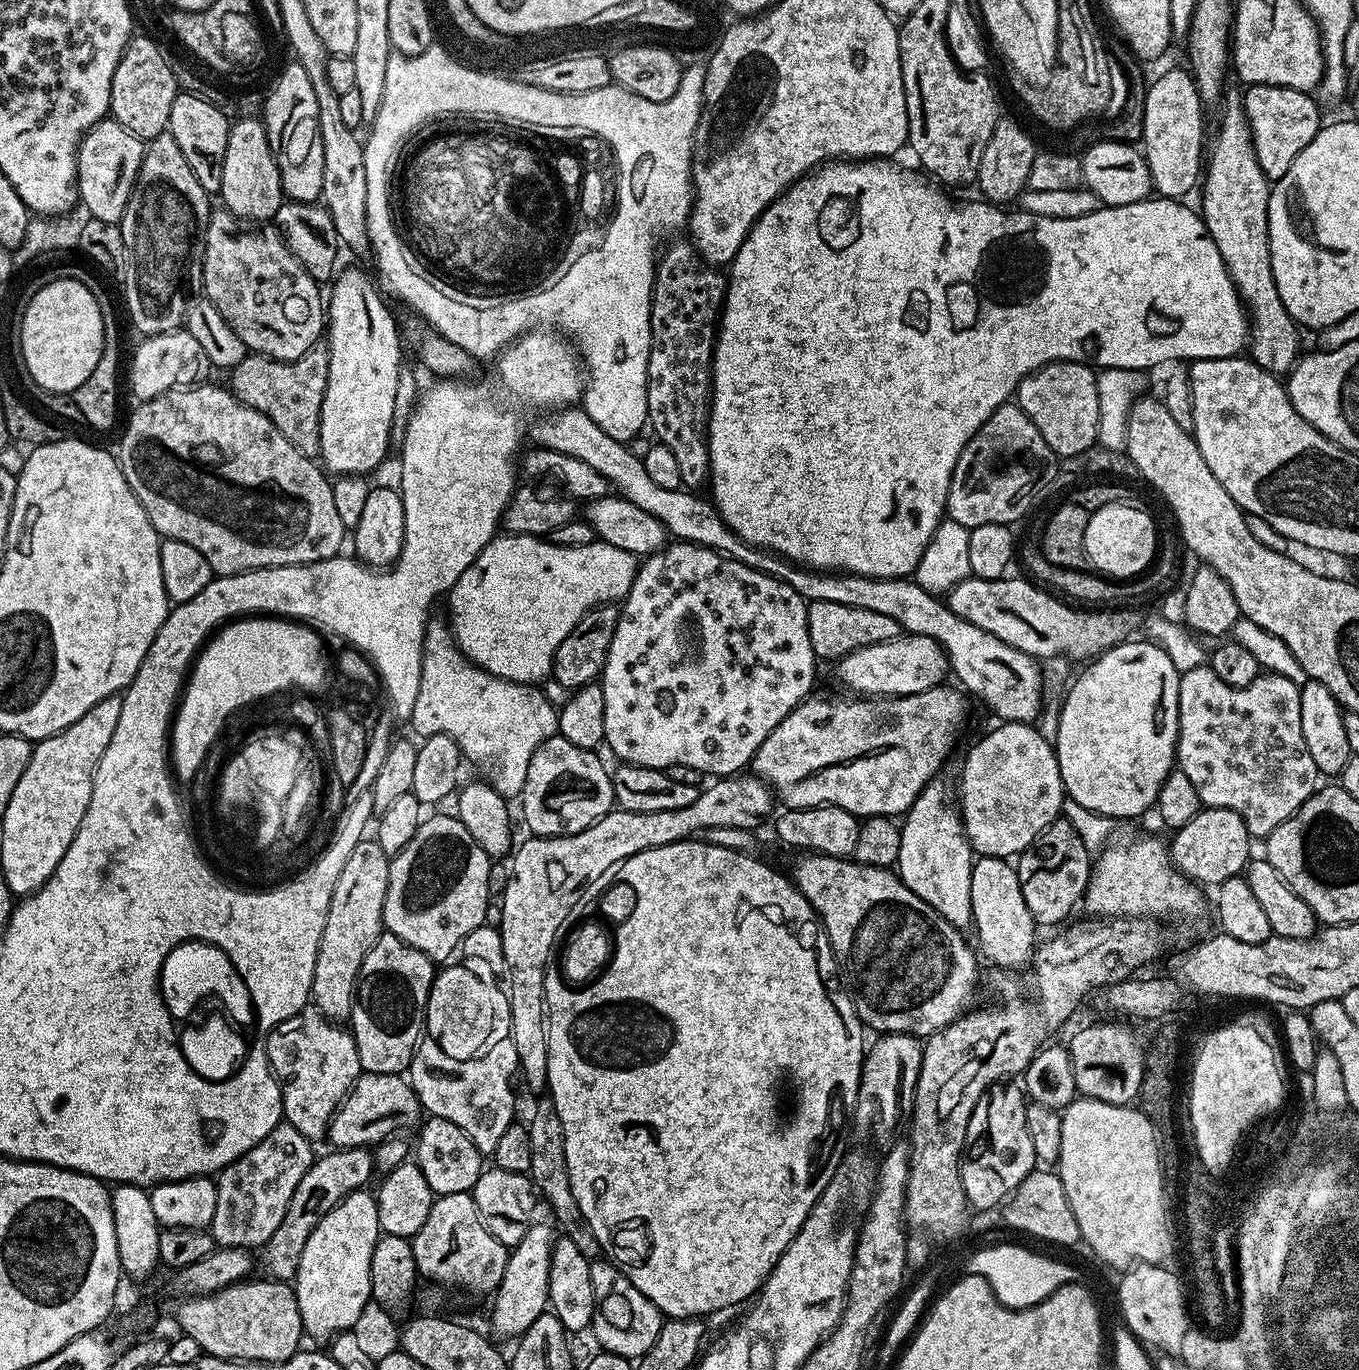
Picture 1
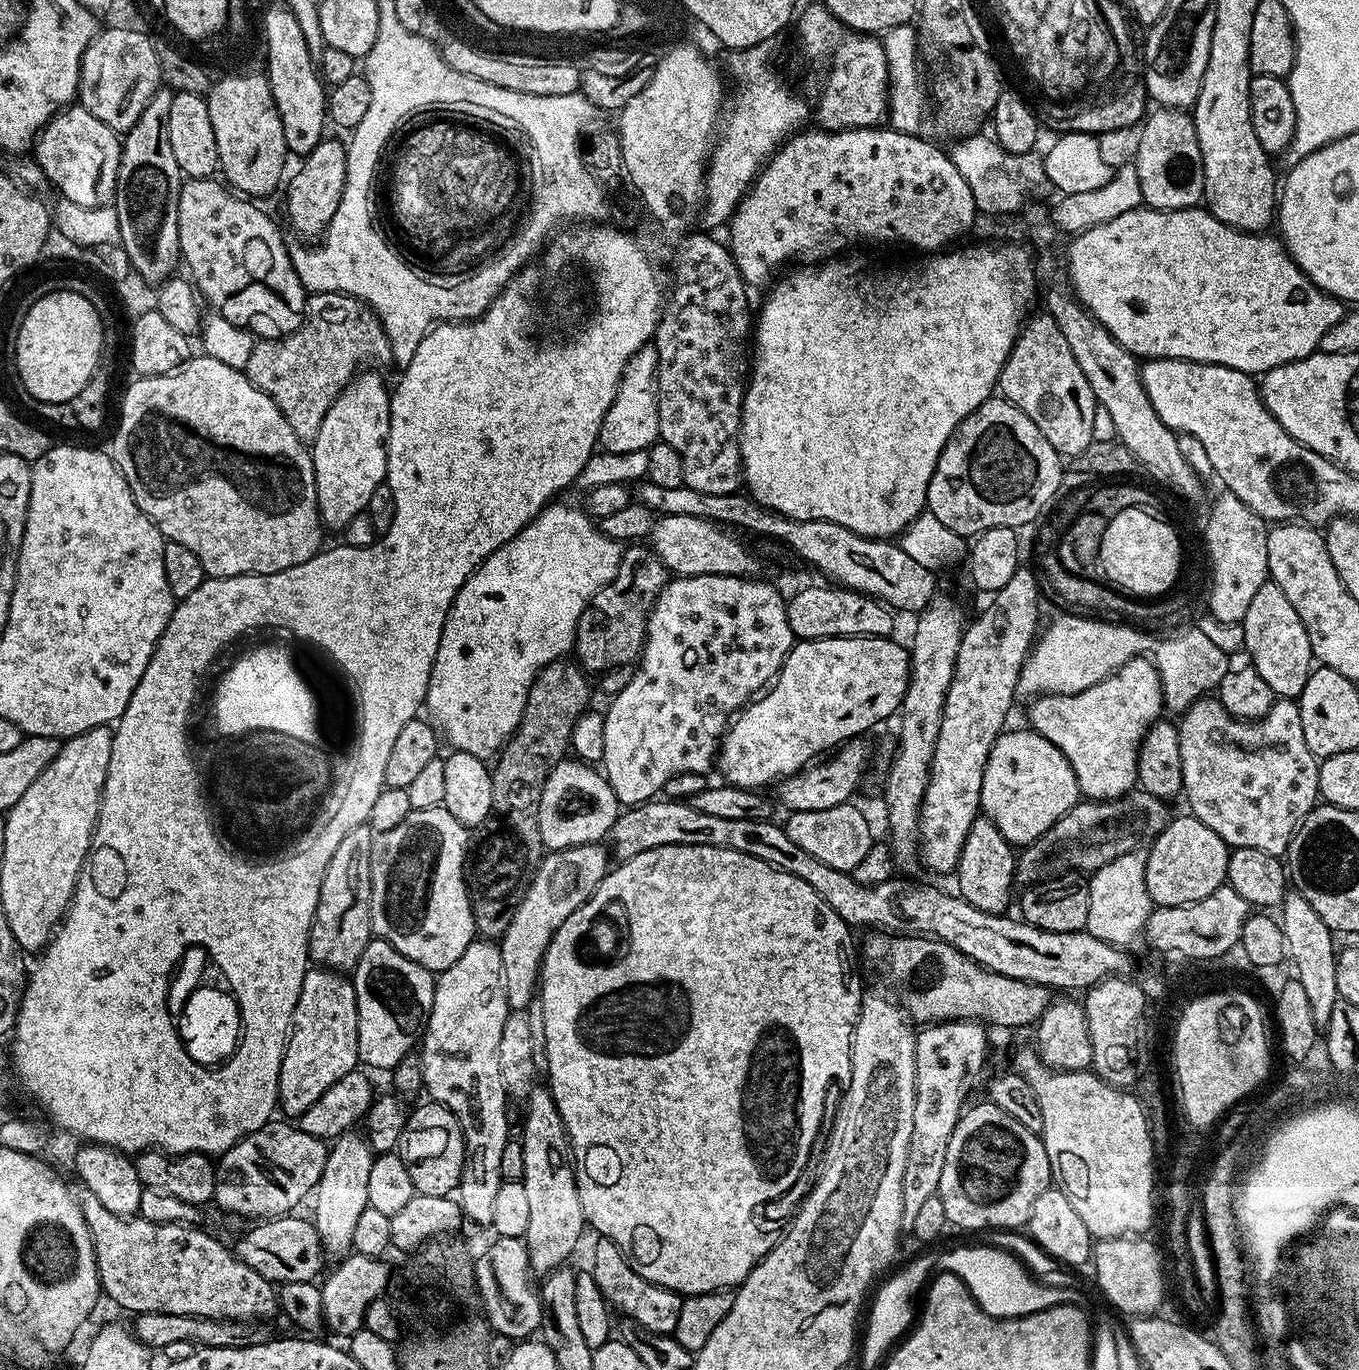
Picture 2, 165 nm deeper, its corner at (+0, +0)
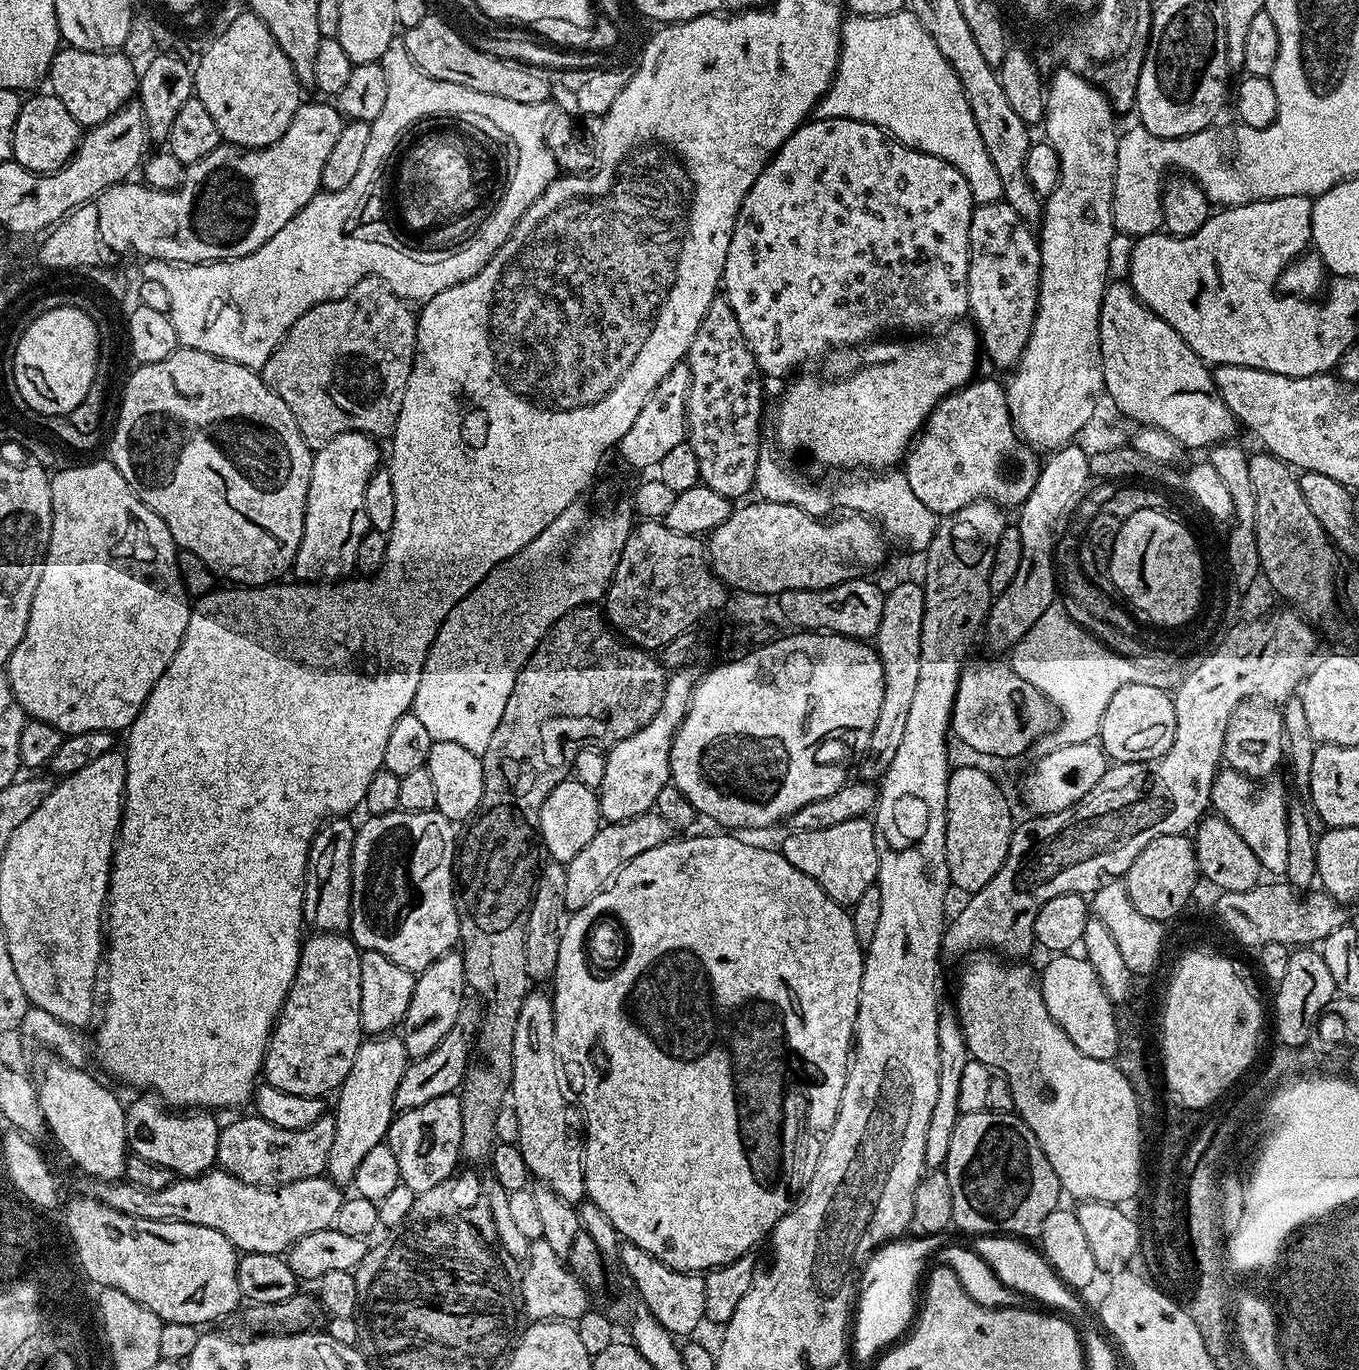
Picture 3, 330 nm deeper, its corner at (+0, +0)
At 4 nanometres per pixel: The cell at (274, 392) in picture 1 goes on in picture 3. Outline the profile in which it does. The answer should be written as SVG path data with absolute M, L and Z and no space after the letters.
M376 276L362 278L345 296L314 304L288 328L262 369L264 385L294 414L298 430L310 449L326 446L343 432L364 432L373 438L391 437L396 431L402 398L410 382L410 370L416 360L417 313L413 305L394 294L391 286Z

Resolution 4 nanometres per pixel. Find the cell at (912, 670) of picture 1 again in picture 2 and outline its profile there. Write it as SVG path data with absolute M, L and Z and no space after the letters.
M835 636L793 643L784 665L780 667L780 673L767 691L741 708L729 723L714 761L715 767L720 767L724 775L723 783L734 788L763 789L763 784L779 782L811 765L819 757L816 756L819 752L827 753L854 736L864 736L867 728L890 719L892 715L893 719L901 711L911 672L909 649L905 645L903 648L896 638Z

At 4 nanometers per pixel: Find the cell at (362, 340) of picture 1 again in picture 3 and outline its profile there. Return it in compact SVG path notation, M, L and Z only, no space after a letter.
M343 432L326 442L326 446L315 449L302 542L294 561L297 581L336 582L355 569L358 544L369 531L364 505L366 482L382 464L376 444L379 443L364 432Z

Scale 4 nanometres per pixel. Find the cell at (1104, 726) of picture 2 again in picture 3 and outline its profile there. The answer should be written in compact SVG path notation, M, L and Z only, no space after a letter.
M969 663L960 673L950 732L980 756L1020 756L1035 740L1042 739L1048 731L1049 735L1057 720L1058 713L1051 702L1007 663Z

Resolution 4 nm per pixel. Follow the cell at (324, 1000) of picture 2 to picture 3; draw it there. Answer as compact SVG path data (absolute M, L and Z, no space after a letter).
M317 932L300 945L298 970L268 1037L262 1076L286 1094L327 1097L344 1083L362 1043L361 949L347 935Z

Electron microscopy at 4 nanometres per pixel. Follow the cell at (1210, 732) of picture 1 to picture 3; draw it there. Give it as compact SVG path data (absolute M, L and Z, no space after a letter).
M1221 767L1212 779L1210 808L1215 815L1223 818L1228 825L1254 850L1261 869L1265 873L1273 872L1273 877L1280 878L1287 873L1286 854L1290 850L1288 837L1289 789L1277 778L1256 779L1235 772L1233 768Z

